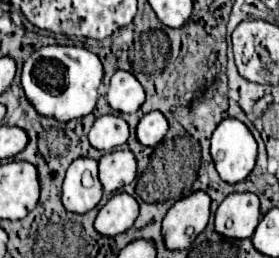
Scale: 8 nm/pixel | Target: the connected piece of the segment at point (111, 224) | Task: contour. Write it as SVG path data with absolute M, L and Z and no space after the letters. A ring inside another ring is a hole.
M126 192L112 196L98 212L94 228L102 236L118 236L126 232L138 216L138 204Z

